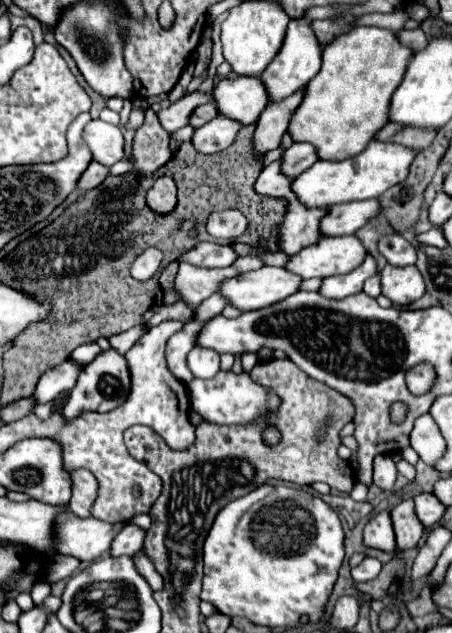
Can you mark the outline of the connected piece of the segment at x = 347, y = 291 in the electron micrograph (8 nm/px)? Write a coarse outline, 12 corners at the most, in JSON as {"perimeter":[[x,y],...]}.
{"perimeter":[[377,260],[365,262],[349,274],[323,280],[319,294],[343,300],[363,290],[363,282],[379,274]]}

